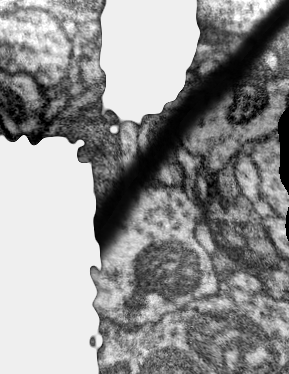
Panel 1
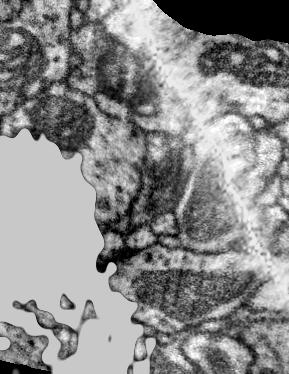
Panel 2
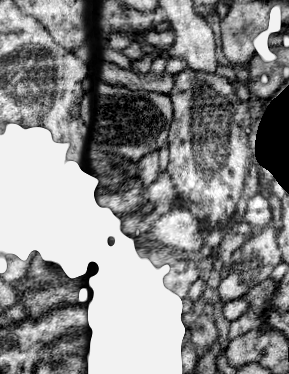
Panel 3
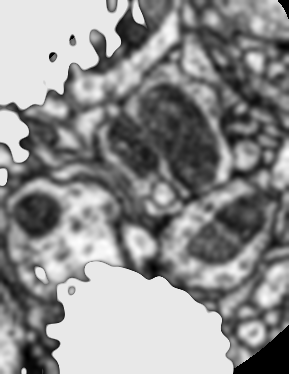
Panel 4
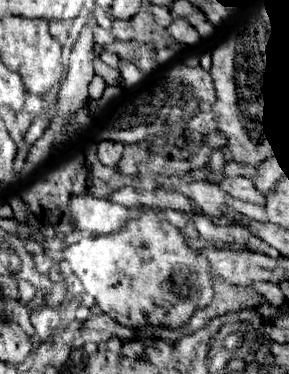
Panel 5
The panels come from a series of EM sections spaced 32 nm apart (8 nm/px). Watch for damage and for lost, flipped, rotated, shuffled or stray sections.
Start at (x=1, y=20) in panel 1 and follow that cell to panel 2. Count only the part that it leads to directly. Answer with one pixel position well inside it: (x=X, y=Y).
(x=283, y=355)

